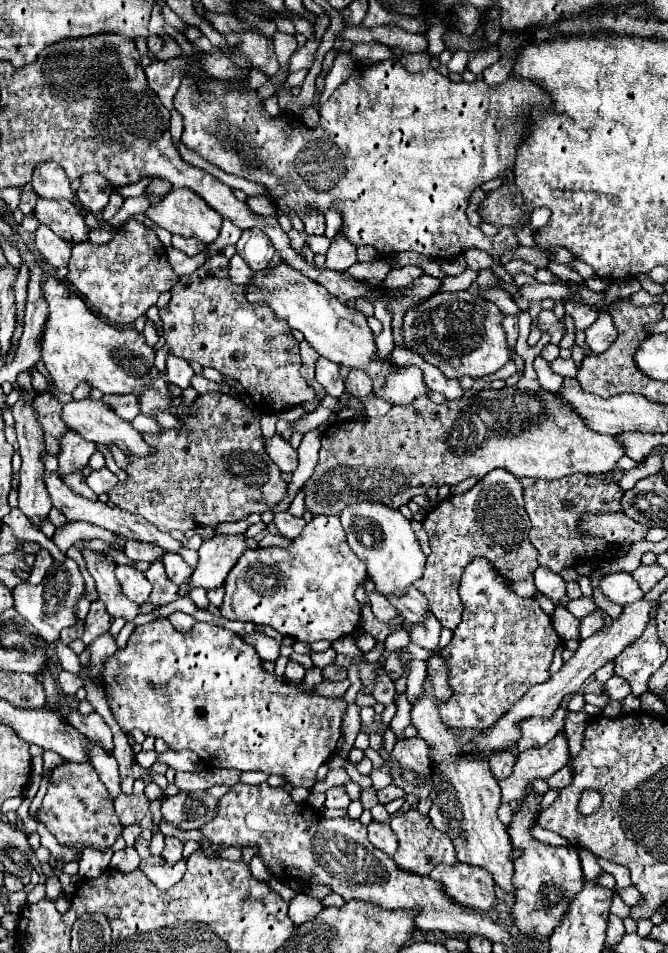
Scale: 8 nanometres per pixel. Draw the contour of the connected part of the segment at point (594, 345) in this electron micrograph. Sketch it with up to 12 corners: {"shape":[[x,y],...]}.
{"shape":[[610,316],[586,330],[586,346],[600,354],[616,338]]}

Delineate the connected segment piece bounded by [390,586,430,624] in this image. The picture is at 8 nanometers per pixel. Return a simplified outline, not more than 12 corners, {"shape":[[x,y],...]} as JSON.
{"shape":[[414,586],[404,600],[392,600],[404,620],[422,624],[430,614],[428,600]]}

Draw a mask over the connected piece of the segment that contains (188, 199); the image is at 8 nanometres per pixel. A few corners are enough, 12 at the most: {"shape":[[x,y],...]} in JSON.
{"shape":[[174,188],[146,216],[206,244],[222,216],[188,188]]}

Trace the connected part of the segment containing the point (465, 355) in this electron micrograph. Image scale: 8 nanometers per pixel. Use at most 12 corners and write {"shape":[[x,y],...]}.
{"shape":[[440,292],[404,314],[404,346],[448,378],[510,360],[496,304]]}

